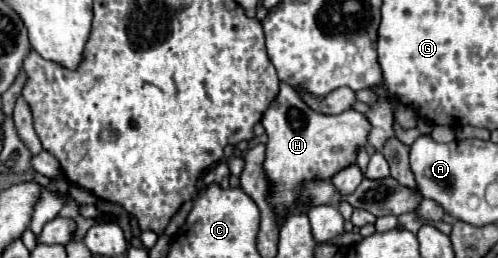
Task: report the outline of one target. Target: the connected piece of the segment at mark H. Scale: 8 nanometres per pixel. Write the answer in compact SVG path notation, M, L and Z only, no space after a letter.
M279 83L275 103L263 113L261 123L269 135L263 169L271 181L271 203L279 217L279 225L293 213L301 181L313 177L333 177L341 167L355 163L355 153L359 147L367 145L369 133L369 121L363 113L347 109L339 115L321 115L305 107L297 91L287 83Z

